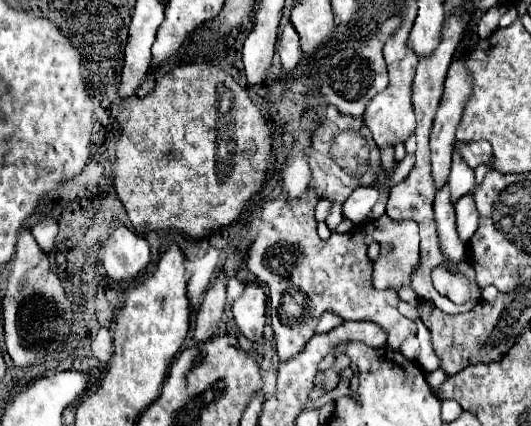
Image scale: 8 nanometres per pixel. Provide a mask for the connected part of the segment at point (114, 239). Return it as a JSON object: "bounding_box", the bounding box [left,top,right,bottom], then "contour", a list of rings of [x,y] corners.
{"bounding_box":[102,226,150,282],"contour":[[[120,226],[102,248],[102,262],[108,276],[116,282],[134,278],[150,262],[150,246],[136,232]]]}

